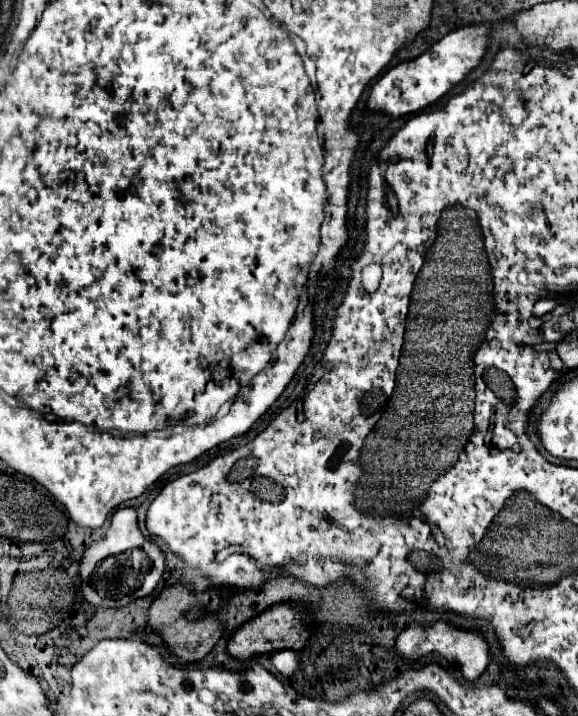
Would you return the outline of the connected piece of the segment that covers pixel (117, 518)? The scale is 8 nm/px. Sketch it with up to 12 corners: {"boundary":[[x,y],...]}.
{"boundary":[[121,508],[83,552],[79,590],[95,608],[149,596],[159,546]]}

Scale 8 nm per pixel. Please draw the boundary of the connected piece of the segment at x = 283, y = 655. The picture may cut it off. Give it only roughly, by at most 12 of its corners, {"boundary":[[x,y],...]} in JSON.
{"boundary":[[281,650],[271,656],[271,664],[291,678],[301,658],[297,652]]}

